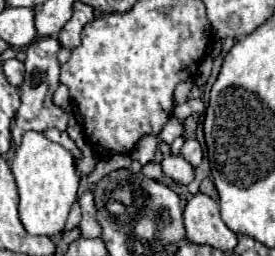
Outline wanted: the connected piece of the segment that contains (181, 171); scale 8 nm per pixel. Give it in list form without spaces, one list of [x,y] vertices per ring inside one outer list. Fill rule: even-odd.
[[[179,155],[163,157],[161,167],[163,167],[163,173],[167,177],[171,177],[175,183],[189,185],[193,181],[193,167],[183,157],[179,157]]]

